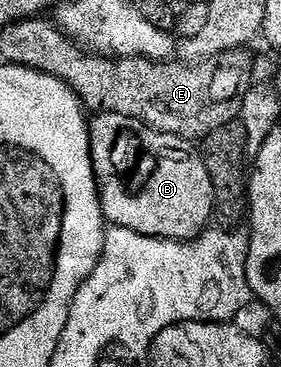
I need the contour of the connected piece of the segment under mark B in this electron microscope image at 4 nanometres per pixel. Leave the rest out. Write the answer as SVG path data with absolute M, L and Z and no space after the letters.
M103 111L91 118L89 139L93 171L99 185L101 211L109 226L129 228L138 235L170 241L195 241L209 228L208 220L214 217L217 208L215 188L205 158L193 142L169 133L159 133L151 125L135 121L133 117Z

